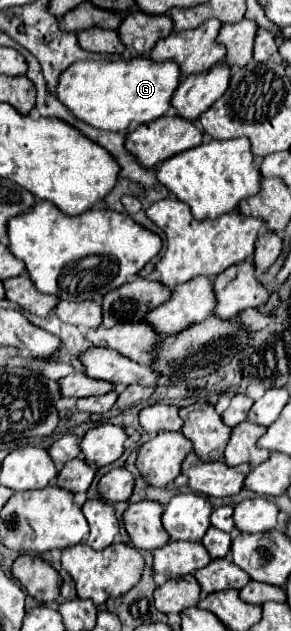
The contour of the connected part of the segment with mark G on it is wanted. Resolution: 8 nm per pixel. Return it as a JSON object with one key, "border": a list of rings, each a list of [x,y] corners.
{"border":[[[132,58],[132,60],[80,60],[68,66],[60,78],[58,78],[58,88],[56,96],[58,100],[82,122],[106,130],[106,132],[128,132],[134,126],[148,124],[162,114],[170,110],[170,96],[180,84],[180,68],[174,62],[152,62],[150,58]]]}

